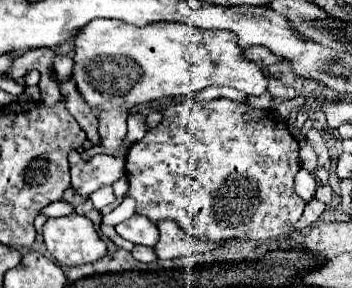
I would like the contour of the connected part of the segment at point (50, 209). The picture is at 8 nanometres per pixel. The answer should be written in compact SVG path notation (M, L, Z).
M55 202L55 204L49 204L45 210L43 210L43 214L47 214L47 216L69 216L69 214L73 214L75 212L75 208L69 204L69 202Z

